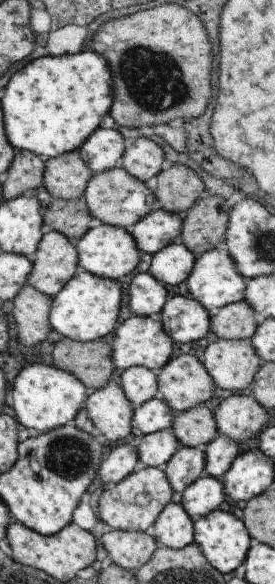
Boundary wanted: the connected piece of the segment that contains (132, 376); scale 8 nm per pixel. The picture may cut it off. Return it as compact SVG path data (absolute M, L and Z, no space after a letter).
M148 367L126 368L120 375L120 379L120 385L134 410L146 401L158 397L158 375Z

